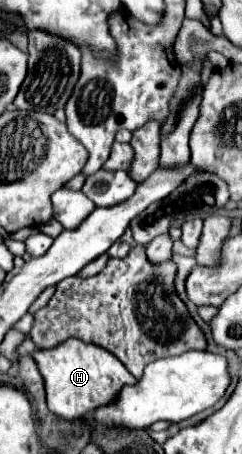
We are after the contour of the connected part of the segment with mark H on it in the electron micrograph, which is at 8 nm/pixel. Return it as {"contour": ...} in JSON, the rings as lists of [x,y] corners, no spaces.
{"contour":[[[66,339],[58,347],[38,349],[32,353],[32,357],[38,363],[38,371],[44,379],[48,409],[66,421],[78,419],[80,415],[114,401],[122,385],[136,383],[136,377],[130,375],[118,357],[104,347],[84,343],[80,339]]]}

